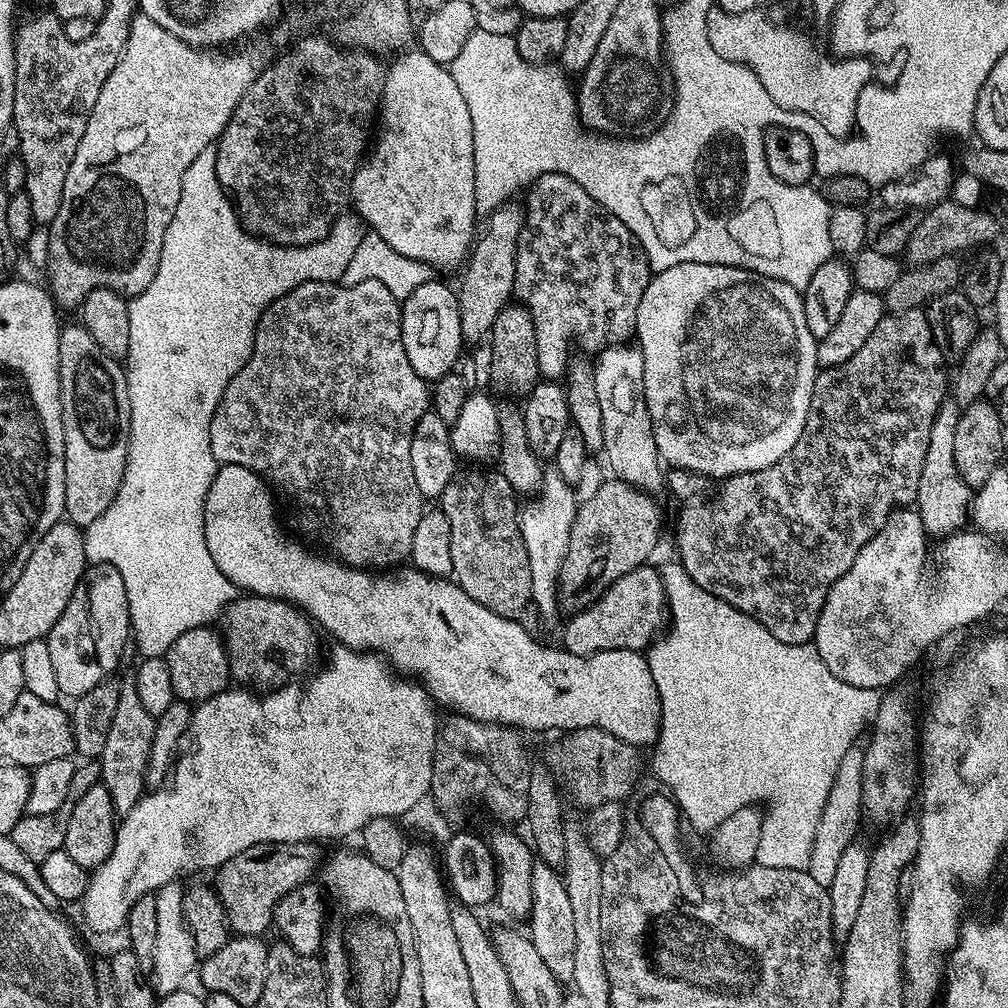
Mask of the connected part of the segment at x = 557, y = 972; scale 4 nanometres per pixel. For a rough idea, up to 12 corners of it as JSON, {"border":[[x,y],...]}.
{"border":[[532,866],[530,938],[550,974],[574,978],[574,914],[563,875]]}

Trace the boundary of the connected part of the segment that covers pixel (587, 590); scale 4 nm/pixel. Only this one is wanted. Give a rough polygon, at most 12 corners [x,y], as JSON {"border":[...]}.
{"border":[[611,478],[579,501],[559,581],[575,614],[660,540],[649,493]]}

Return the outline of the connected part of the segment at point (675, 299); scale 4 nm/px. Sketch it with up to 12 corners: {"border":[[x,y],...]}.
{"border":[[682,262],[636,307],[665,465],[766,470],[818,365],[794,286]]}

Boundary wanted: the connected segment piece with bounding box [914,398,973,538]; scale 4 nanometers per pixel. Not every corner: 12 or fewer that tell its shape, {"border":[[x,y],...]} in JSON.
{"border":[[945,399],[930,426],[914,507],[947,538],[970,520],[973,493],[954,466],[961,405]]}

